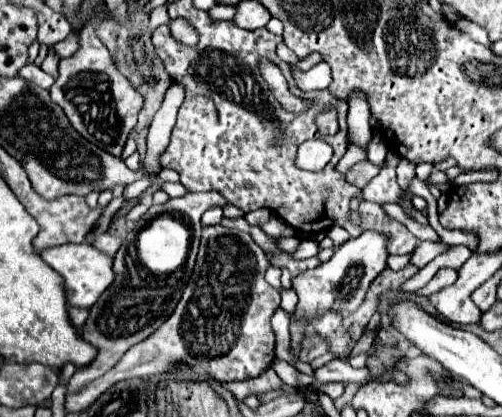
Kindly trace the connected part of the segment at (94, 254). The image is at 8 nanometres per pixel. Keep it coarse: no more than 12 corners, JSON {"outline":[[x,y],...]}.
{"outline":[[48,247],[40,257],[64,277],[68,305],[90,309],[112,283],[96,247]]}

